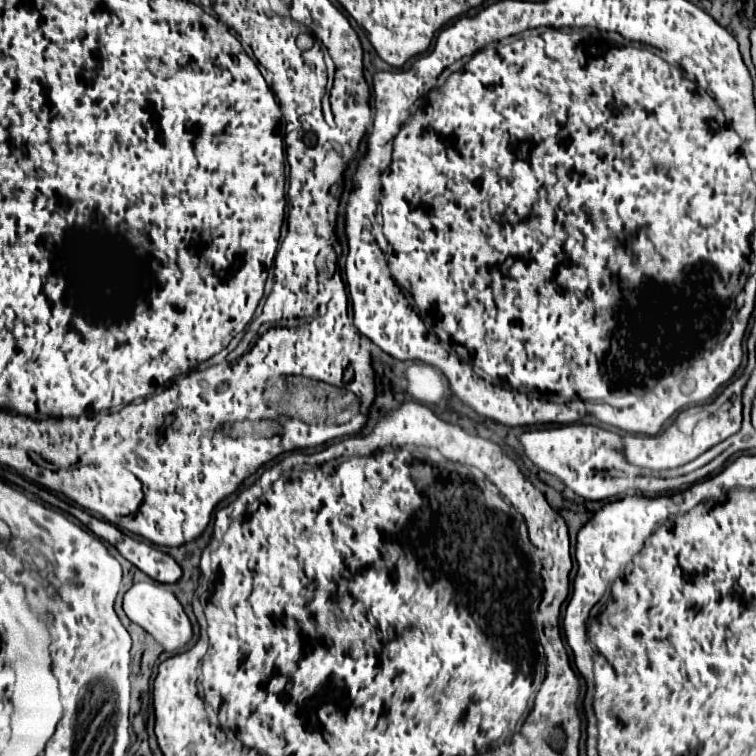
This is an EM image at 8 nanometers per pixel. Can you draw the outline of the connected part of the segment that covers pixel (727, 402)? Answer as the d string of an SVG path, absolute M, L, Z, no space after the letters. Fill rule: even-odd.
M748 375L732 381L712 403L704 403L704 405L696 405L690 407L686 411L682 411L676 421L664 429L660 435L626 435L624 437L624 455L630 463L640 465L640 467L648 467L648 469L672 469L672 467L680 467L684 463L690 463L692 459L696 459L698 455L702 455L704 451L708 451L710 447L722 443L726 437L734 435L740 431L742 425L742 391L744 385L748 381Z

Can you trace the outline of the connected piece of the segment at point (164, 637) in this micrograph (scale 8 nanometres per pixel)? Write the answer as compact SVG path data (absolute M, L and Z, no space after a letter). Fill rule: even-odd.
M134 583L124 595L124 611L130 621L146 629L166 651L176 651L192 639L192 623L178 599L158 583Z

